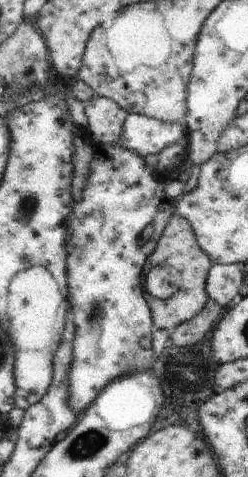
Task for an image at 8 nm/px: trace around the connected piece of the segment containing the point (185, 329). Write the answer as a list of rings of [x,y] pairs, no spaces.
[[[209,299],[198,315],[168,331],[169,343],[174,343],[176,347],[200,343],[206,337],[206,333],[220,321],[220,317],[222,306]]]

